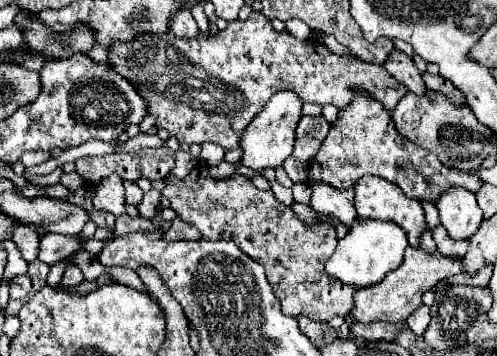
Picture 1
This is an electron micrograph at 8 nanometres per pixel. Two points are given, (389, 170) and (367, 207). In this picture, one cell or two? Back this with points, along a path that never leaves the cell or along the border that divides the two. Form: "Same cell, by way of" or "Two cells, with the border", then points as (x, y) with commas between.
Two cells, with the border (354, 189), (364, 176), (377, 176), (392, 182), (392, 184), (396, 184), (408, 198), (419, 200), (422, 203)

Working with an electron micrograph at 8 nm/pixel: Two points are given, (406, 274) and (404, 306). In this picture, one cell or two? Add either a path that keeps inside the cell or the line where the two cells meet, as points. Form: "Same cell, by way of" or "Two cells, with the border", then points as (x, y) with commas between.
Same cell, by way of (394, 299)

